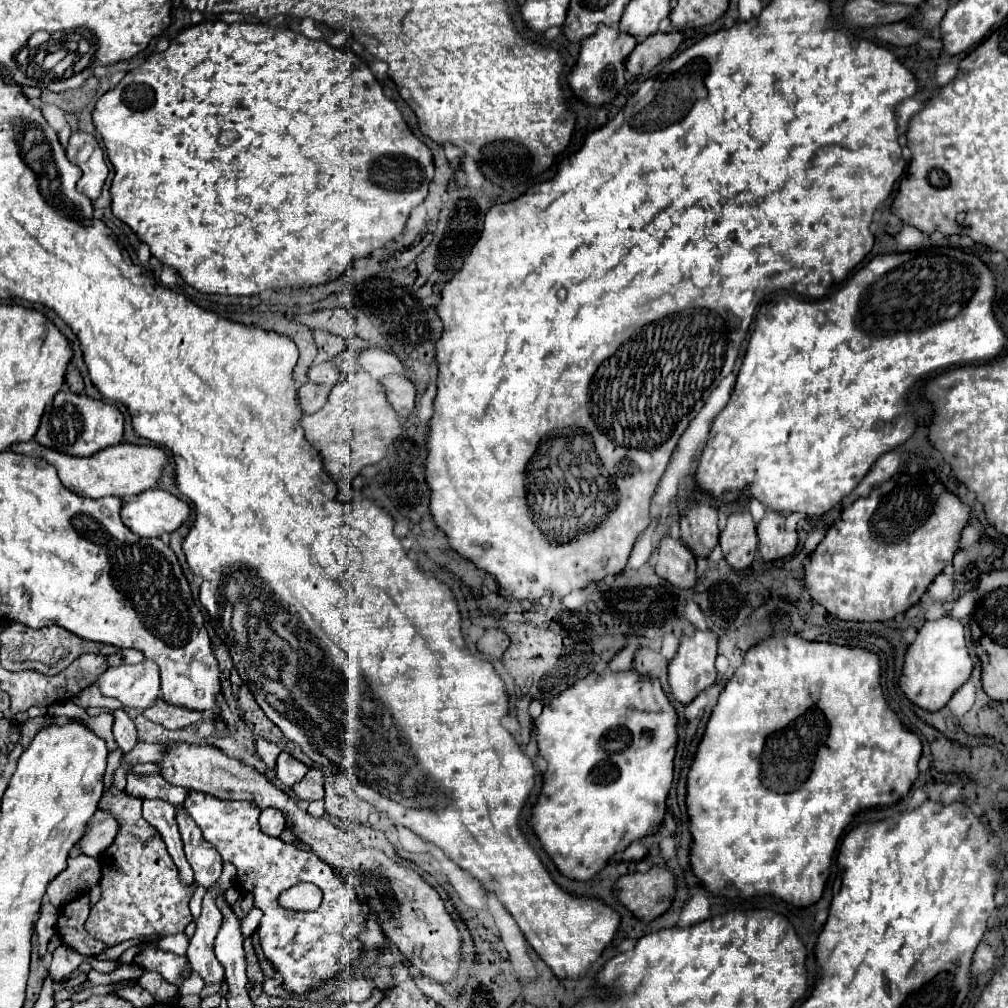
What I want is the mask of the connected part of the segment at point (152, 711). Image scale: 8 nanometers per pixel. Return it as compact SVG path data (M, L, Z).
M157 698L157 702L151 708L143 710L143 716L149 718L151 722L161 724L167 730L179 730L183 726L189 726L189 724L201 720L199 712L183 710L183 708L177 708L177 706L169 706L163 698Z

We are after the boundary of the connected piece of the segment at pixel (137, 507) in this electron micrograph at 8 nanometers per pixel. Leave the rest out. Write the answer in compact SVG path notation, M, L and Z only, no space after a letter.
M151 488L143 494L127 500L121 510L123 524L137 536L153 538L171 534L189 518L189 506L177 496Z

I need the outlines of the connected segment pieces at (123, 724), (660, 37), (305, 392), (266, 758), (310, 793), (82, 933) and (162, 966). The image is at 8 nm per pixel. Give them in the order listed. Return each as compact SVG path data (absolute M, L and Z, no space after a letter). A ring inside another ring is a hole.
M115 710L113 716L115 716L115 722L113 722L113 738L115 738L115 742L119 744L119 748L123 752L129 752L135 746L135 742L137 742L135 724L131 722L131 718L123 710Z
M657 32L653 36L641 40L635 46L635 50L627 56L625 70L631 72L633 76L651 72L663 60L669 60L675 54L675 50L679 48L681 40L683 40L683 34L681 32L669 32L669 34Z
M307 382L299 388L299 408L303 414L313 414L325 404L325 400L327 400L327 388L319 384Z
M257 740L257 754L263 758L263 762L267 764L269 770L275 770L275 762L277 762L277 756L279 756L281 748L273 742L267 742L267 740Z
M311 768L305 778L293 786L293 792L301 798L301 800L321 800L323 798L323 774L317 768Z
M81 896L69 904L65 904L59 910L59 922L57 922L57 932L65 940L67 946L77 950L83 956L95 956L105 952L105 944L91 938L85 930L85 920L89 914L89 904L87 896Z
M143 950L141 956L135 958L137 966L141 966L143 970L155 970L159 972L167 982L171 984L181 984L181 978L177 978L181 974L181 968L187 962L187 958L183 956L177 956L173 952L165 952L165 950Z

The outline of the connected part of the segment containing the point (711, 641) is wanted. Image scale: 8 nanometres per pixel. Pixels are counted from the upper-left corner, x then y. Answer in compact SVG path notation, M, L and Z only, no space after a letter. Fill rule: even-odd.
M697 630L693 636L683 636L675 658L669 662L669 688L677 702L689 704L703 690L715 684L715 658L717 658L717 636L713 632Z

